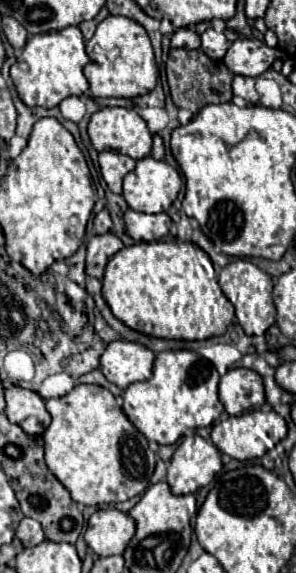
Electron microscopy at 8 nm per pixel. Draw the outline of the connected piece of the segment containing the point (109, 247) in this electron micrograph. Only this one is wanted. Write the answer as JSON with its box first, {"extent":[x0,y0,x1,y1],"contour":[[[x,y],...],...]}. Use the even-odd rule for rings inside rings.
{"extent":[86,232,124,280],"contour":[[[112,232],[92,236],[86,244],[86,250],[88,250],[88,254],[86,254],[86,274],[102,280],[108,260],[122,248],[124,248],[122,240],[116,238]]]}

